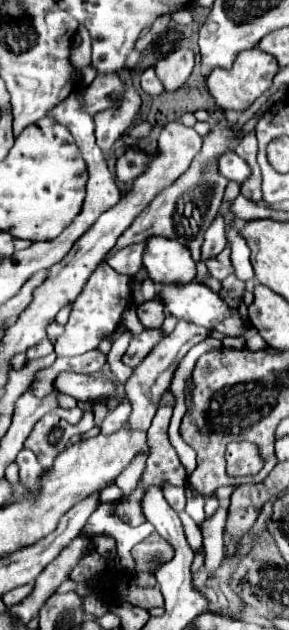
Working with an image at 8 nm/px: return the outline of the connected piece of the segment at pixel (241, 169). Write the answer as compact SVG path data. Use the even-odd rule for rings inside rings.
M235 152L223 154L219 158L219 170L227 180L233 180L239 184L243 184L251 174L251 168L247 166L247 162L243 162L243 158L239 158Z

